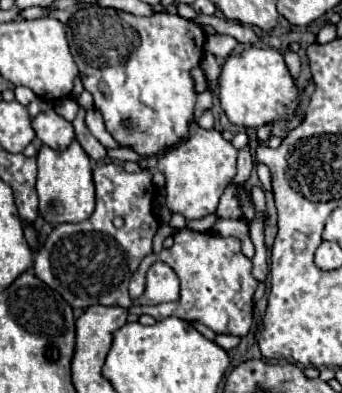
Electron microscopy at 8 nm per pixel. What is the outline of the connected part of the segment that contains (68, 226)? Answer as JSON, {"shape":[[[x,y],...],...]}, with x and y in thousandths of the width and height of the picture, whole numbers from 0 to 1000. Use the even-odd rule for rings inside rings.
{"shape":[[[301,415],[278,420],[272,461],[284,481],[284,527],[278,547],[237,567],[178,567],[167,573],[137,613],[102,649],[102,695],[149,735],[167,735],[208,781],[254,786],[284,766],[301,776],[360,776],[383,781],[401,766],[383,766],[371,746],[377,705],[406,679],[412,659],[442,644],[442,613],[465,583],[465,567],[447,547],[447,445],[436,430],[401,440],[360,435],[354,420]],[[336,552],[360,552],[365,573],[342,583],[330,573]]]}

